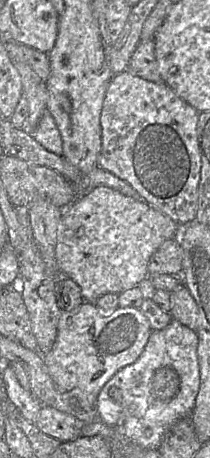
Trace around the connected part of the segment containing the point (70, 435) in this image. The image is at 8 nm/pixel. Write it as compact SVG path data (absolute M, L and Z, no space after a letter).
M41 406L36 420L38 429L60 442L72 441L81 436L85 424L72 415L50 406Z

